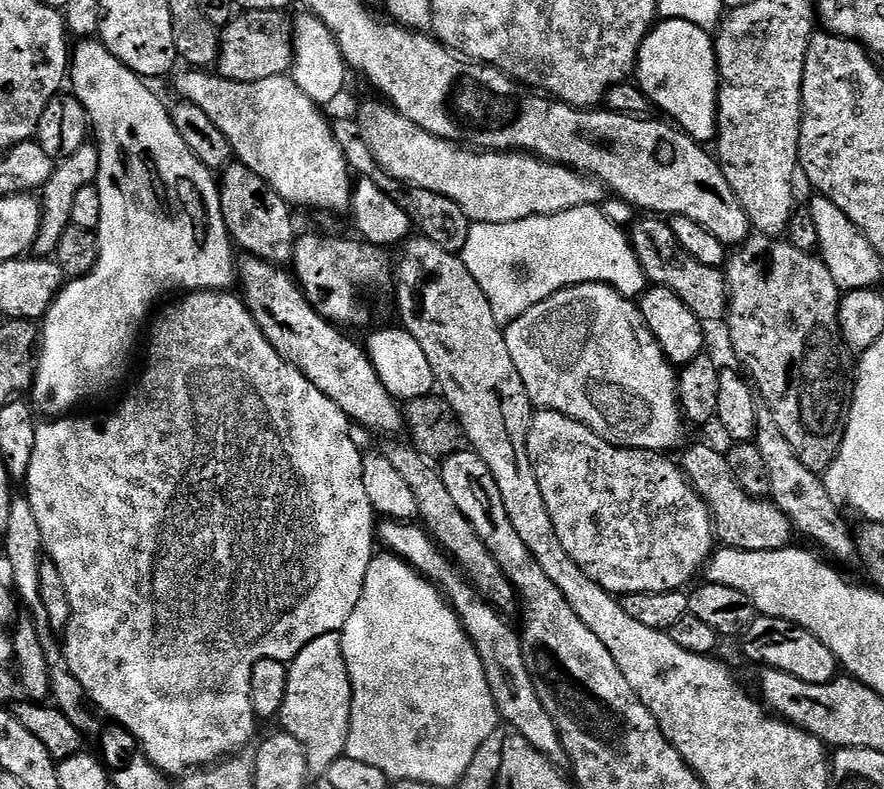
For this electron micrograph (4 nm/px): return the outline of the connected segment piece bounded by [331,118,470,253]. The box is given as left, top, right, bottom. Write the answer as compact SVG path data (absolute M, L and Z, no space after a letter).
M355 119L331 121L332 132L336 136L338 146L342 150L345 160L348 161L349 169L357 177L369 180L380 185L383 192L394 198L394 202L398 202L398 206L402 206L402 210L406 210L406 214L410 218L413 229L423 239L434 242L438 246L447 248L449 252L459 253L463 249L470 221L466 214L462 214L462 210L458 210L458 206L454 206L454 202L450 202L450 198L442 198L442 194L434 194L434 190L422 190L421 188L409 188L393 180L391 176L382 175L378 162L370 150L366 146L366 142L360 136L360 126Z

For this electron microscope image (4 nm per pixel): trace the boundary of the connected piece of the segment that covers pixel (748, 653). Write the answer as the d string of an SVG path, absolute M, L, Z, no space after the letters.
M757 615L744 629L739 640L745 658L753 660L756 666L782 670L786 674L794 674L794 678L802 682L811 684L825 684L835 680L838 675L836 655L832 653L830 646L826 646L826 642L822 642L802 626L791 624L788 620Z

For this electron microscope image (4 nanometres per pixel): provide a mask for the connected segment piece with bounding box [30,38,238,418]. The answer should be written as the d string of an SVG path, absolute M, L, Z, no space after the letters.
M84 38L80 44L70 52L70 92L82 102L82 106L88 112L88 119L94 129L94 140L100 149L100 169L96 175L94 187L98 190L98 198L102 202L102 214L95 226L96 245L99 254L96 255L96 264L84 276L69 279L64 289L56 295L55 302L42 321L44 327L44 341L38 344L38 359L36 360L36 378L30 389L30 400L35 411L44 418L63 418L75 413L79 404L92 400L95 396L104 396L124 375L128 372L128 363L132 360L132 351L136 348L136 339L140 336L140 327L148 316L148 311L163 298L167 292L219 292L233 287L238 276L238 260L232 257L234 245L232 236L228 232L226 222L222 218L222 206L220 205L220 189L215 175L203 164L194 158L190 146L182 142L182 134L174 130L172 113L164 104L147 88L145 81L136 72L131 72L110 50L101 44L99 39Z

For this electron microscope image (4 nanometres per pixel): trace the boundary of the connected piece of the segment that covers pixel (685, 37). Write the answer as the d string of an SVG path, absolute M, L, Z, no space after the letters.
M661 19L642 42L636 55L635 83L644 91L645 101L665 112L663 115L680 131L701 146L708 146L716 138L716 94L720 75L716 71L716 48L709 29L694 26L685 20Z

